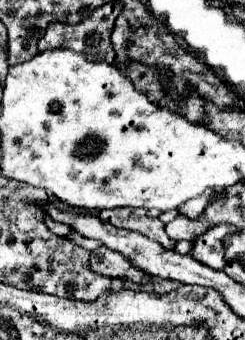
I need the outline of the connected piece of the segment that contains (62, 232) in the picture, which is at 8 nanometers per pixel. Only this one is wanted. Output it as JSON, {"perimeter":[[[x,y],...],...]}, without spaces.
{"perimeter":[[[46,216],[46,226],[50,228],[50,232],[54,232],[54,234],[58,234],[58,236],[68,236],[68,234],[72,232],[72,228],[70,228],[68,224],[56,222],[56,220],[52,220],[50,216]]]}

